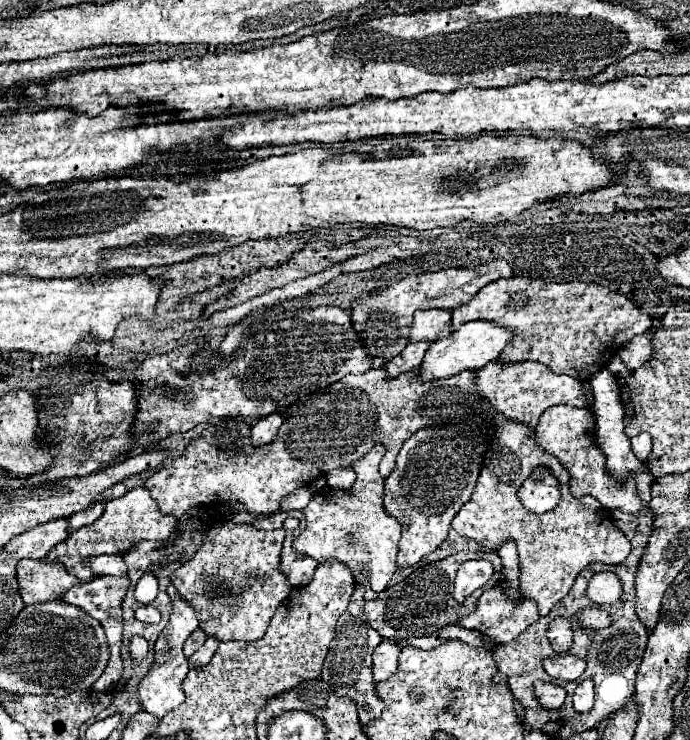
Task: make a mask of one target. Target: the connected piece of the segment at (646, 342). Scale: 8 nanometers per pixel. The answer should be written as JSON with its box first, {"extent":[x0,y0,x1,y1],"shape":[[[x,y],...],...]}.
{"extent":[619,331,654,369],"shape":[[[650,331],[636,335],[629,341],[629,347],[622,347],[619,350],[619,355],[628,369],[636,369],[648,359],[652,359],[654,354]]]}

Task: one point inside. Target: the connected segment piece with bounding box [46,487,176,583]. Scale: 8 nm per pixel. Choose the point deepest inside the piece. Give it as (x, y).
(135, 517)

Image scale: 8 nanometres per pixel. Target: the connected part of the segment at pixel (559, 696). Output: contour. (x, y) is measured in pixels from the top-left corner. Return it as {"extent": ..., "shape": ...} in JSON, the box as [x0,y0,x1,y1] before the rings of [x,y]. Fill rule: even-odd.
{"extent":[534,681,566,709],"shape":[[[534,681],[534,695],[544,695],[544,701],[554,701],[554,709],[560,709],[566,699],[564,687],[550,683],[550,681]]]}

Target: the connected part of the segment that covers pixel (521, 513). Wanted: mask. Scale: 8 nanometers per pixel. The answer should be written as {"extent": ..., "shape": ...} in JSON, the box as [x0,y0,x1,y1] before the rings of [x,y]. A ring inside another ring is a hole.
{"extent":[452,423,630,617],"shape":[[[504,423],[494,439],[494,447],[486,451],[486,467],[482,467],[482,477],[478,477],[478,487],[474,489],[474,499],[462,507],[454,517],[452,529],[464,537],[478,541],[488,551],[498,551],[508,539],[516,543],[520,555],[520,589],[522,595],[538,603],[540,617],[548,615],[550,609],[568,595],[578,573],[596,561],[618,565],[630,553],[630,541],[614,527],[610,519],[612,511],[602,507],[594,497],[574,499],[568,489],[570,475],[566,469],[546,455],[532,435],[528,435],[518,423]],[[536,467],[548,467],[560,483],[560,501],[554,511],[542,515],[530,513],[518,499],[520,485],[530,477]]]}

